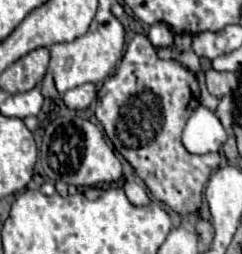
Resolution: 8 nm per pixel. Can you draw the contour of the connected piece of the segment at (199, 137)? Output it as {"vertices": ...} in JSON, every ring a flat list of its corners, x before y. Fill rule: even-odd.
{"vertices":[[198,106,184,126,182,142,192,154,218,152,226,142,226,130,212,110]]}

